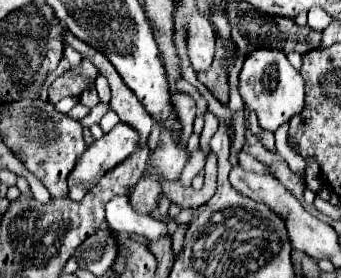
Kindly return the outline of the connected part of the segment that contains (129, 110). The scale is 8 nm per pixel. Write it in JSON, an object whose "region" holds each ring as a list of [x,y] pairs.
{"region":[[[71,32],[65,34],[65,42],[71,44],[83,58],[89,58],[97,66],[97,70],[109,80],[111,108],[119,114],[119,118],[123,122],[127,122],[129,126],[133,126],[139,132],[139,138],[141,138],[139,146],[145,146],[147,138],[149,138],[149,132],[151,132],[151,126],[153,126],[151,114],[143,108],[143,104],[139,104],[137,96],[127,88],[127,84],[123,84],[123,80],[117,74],[117,70],[113,68],[113,64],[101,52],[97,52],[95,48],[85,44],[83,40],[75,38]]]}

